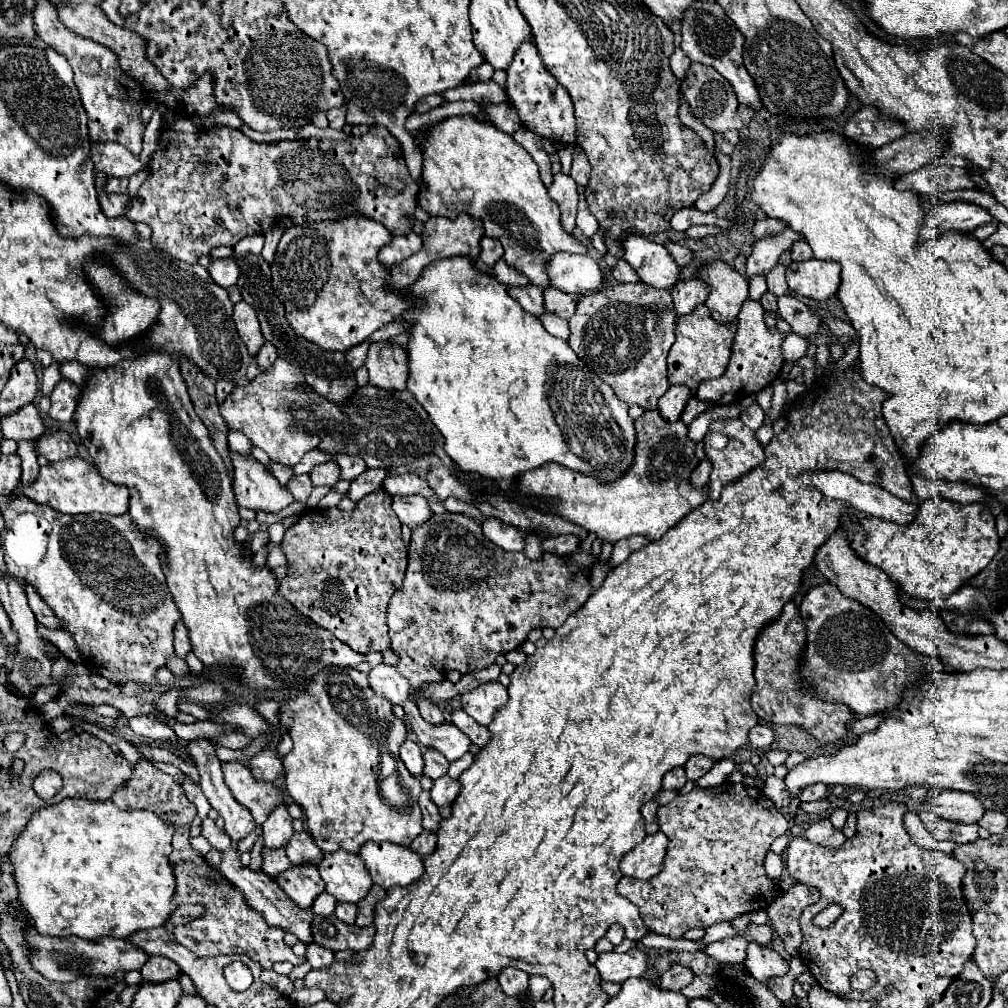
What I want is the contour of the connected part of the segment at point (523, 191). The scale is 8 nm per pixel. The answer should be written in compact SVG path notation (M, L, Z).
M472 115L446 117L436 125L428 127L424 141L420 143L422 151L422 189L418 193L418 205L436 217L454 219L460 213L468 213L474 219L482 221L484 235L498 237L504 245L504 261L524 273L530 283L538 287L548 287L548 277L544 275L544 261L548 255L558 251L568 253L586 253L586 247L568 235L560 225L560 209L550 199L544 183L540 181L538 167L534 159L512 139L512 135L502 133L490 121L480 121Z

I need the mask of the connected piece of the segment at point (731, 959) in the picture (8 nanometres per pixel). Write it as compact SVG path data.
M734 935L714 941L704 951L720 963L742 963L746 959L746 949L748 949L748 939L744 935Z

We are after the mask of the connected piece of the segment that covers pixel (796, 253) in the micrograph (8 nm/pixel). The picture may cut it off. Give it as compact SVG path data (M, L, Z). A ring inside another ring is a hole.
M800 241L800 243L794 243L792 249L792 261L804 261L804 259L812 259L812 249L808 247L806 241Z

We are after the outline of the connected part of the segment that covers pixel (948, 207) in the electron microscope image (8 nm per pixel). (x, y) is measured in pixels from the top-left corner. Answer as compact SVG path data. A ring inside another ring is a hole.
M964 201L940 203L924 217L924 227L920 229L920 243L932 241L946 231L970 233L978 225L986 225L990 221L992 221L990 213L974 203Z

